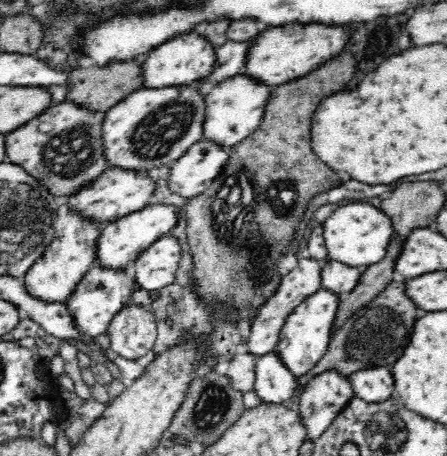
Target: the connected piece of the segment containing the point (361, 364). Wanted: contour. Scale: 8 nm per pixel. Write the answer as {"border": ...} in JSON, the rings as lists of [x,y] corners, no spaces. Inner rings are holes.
{"border":[[[392,281],[367,305],[361,306],[352,316],[349,316],[333,334],[329,350],[324,354],[324,358],[314,366],[308,375],[299,378],[300,388],[288,403],[296,405],[306,382],[314,376],[326,372],[326,369],[338,369],[344,375],[352,375],[354,372],[370,368],[370,366],[394,366],[394,362],[404,354],[404,348],[410,344],[416,320],[420,318],[418,306],[406,294],[406,290],[408,290],[406,282]],[[398,330],[400,330],[400,338],[394,338],[398,334]]]}

